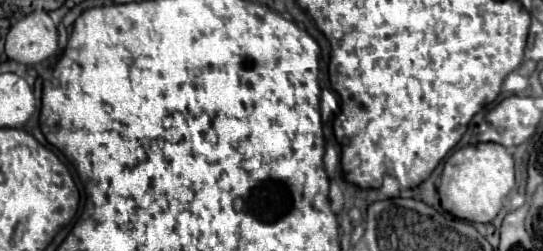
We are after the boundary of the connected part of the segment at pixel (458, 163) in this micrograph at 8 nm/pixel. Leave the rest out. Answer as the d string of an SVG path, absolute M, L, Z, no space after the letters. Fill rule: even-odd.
M478 143L456 149L444 163L442 181L438 187L440 203L444 211L458 219L472 223L490 223L500 207L506 193L514 187L514 161L508 149L498 143Z

